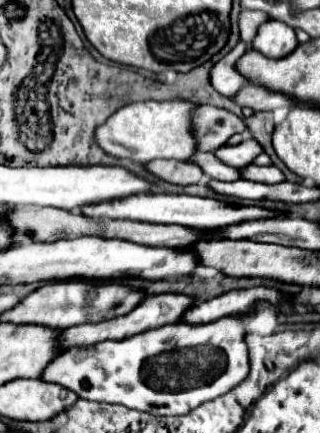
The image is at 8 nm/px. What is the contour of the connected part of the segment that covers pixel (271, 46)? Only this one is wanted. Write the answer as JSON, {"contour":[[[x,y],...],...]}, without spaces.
{"contour":[[[268,21],[258,29],[252,47],[270,59],[276,59],[290,55],[298,47],[298,39],[290,25],[282,21]]]}

